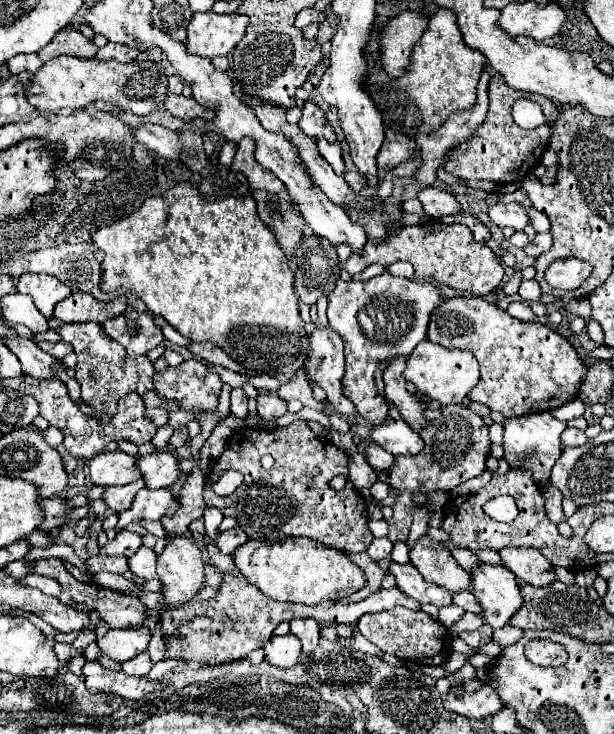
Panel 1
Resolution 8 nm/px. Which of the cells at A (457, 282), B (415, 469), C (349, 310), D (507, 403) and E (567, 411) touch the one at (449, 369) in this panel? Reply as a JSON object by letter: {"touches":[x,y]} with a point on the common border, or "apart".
{"A":"apart","B":{"touches":[454,403]},"C":{"touches":[415,347]},"D":{"touches":[461,349]},"E":"apart"}

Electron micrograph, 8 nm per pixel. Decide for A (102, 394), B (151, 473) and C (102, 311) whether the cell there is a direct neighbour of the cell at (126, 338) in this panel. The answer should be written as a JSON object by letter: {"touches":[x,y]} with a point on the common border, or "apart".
{"A":{"touches":[120,345]},"B":"apart","C":{"touches":[115,317]}}

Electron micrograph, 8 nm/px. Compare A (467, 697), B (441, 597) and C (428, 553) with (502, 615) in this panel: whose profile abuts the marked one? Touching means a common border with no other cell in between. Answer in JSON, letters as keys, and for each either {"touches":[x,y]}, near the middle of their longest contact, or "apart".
{"A":"apart","B":"apart","C":{"touches":[469,581]}}

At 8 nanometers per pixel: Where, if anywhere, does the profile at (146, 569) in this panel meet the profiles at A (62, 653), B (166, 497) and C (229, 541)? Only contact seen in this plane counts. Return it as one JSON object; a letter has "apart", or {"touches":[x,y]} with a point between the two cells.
{"A":"apart","B":"apart","C":"apart"}

